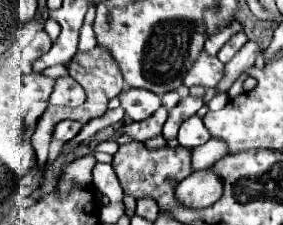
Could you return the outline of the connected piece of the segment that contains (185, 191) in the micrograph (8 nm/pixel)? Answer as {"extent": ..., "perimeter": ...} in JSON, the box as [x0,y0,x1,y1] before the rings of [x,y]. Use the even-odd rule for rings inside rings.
{"extent":[176,171,222,209],"perimeter":[[[196,171],[176,185],[176,201],[188,209],[206,209],[222,195],[220,179],[210,171]]]}

